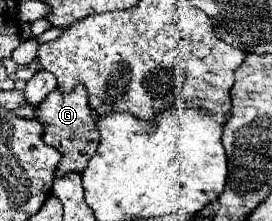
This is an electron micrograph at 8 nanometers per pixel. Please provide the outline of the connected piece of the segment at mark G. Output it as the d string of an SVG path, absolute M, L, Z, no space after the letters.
M82 84L74 86L70 92L56 88L40 104L38 120L42 124L46 124L46 132L44 132L46 144L50 144L62 152L62 160L54 174L60 176L66 172L82 172L86 168L90 156L94 156L96 146L98 146L98 132L94 126L94 110L88 106L86 88Z

